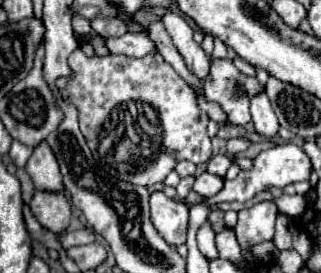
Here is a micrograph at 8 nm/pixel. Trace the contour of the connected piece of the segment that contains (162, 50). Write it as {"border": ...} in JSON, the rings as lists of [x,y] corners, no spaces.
{"border":[[[161,20],[151,22],[149,28],[147,28],[147,32],[149,32],[151,40],[155,42],[157,52],[165,58],[165,62],[169,62],[169,64],[175,68],[175,72],[177,72],[185,82],[189,82],[193,88],[199,88],[199,86],[201,86],[199,80],[187,70],[187,66],[185,66],[181,54],[175,50],[175,46],[173,46],[173,42],[171,42],[171,38],[169,38],[165,26],[163,26],[163,22],[161,22]]]}

